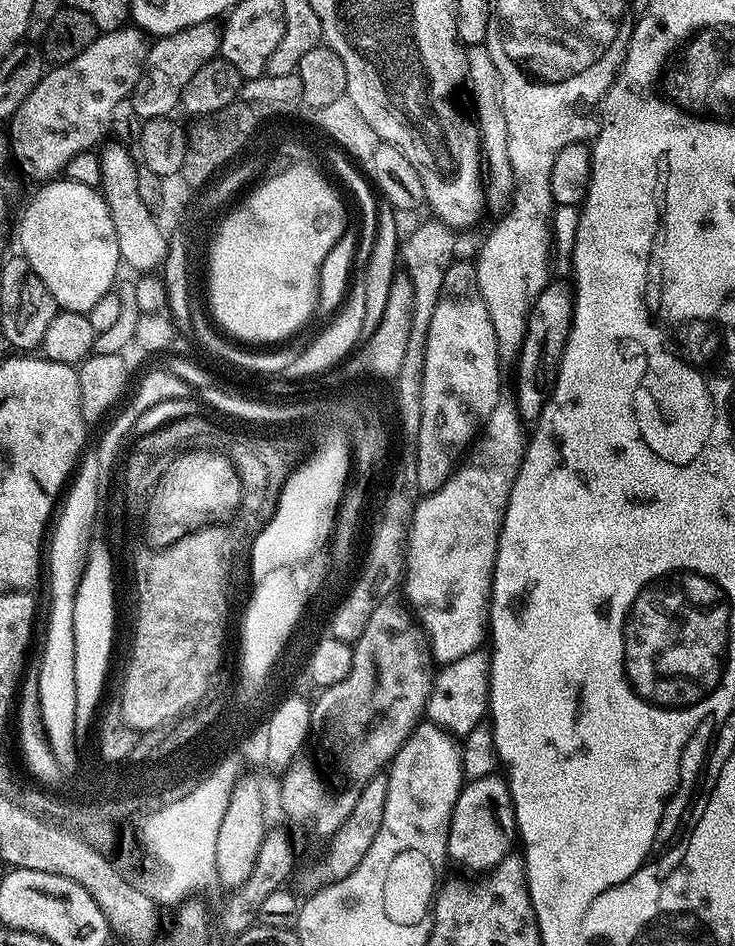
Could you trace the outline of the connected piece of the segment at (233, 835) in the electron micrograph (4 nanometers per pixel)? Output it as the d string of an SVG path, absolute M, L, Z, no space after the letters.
M241 774L234 782L226 814L218 829L217 850L214 853L216 863L215 879L231 890L242 886L246 878L250 878L250 870L254 870L254 862L258 862L258 850L262 850L262 842L266 825L264 825L264 788L256 776Z

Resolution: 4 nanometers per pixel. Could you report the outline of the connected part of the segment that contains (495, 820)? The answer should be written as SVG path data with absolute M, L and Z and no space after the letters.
M493 774L469 780L461 787L458 802L454 802L448 831L449 861L453 860L472 872L488 874L513 851L512 840L514 844L517 836L510 790L503 775Z

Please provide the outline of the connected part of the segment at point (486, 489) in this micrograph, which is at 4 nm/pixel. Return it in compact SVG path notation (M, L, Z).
M502 398L496 403L490 418L485 420L482 435L471 445L463 463L437 492L427 493L416 504L412 527L408 530L402 592L404 588L407 607L428 639L428 650L433 661L458 660L479 649L489 635L488 601L492 599L492 571L496 565L502 513L508 505L512 480L522 466L525 447L525 421L517 414L515 403Z

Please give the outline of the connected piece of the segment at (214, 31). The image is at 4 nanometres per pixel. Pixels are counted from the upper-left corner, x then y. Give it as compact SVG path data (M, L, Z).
M211 20L198 22L198 26L180 30L178 34L159 37L149 47L144 71L140 74L140 81L136 83L136 91L130 97L134 110L144 120L175 113L186 82L190 82L190 78L194 78L194 74L198 74L198 70L202 70L206 62L217 59L219 51L220 28Z

